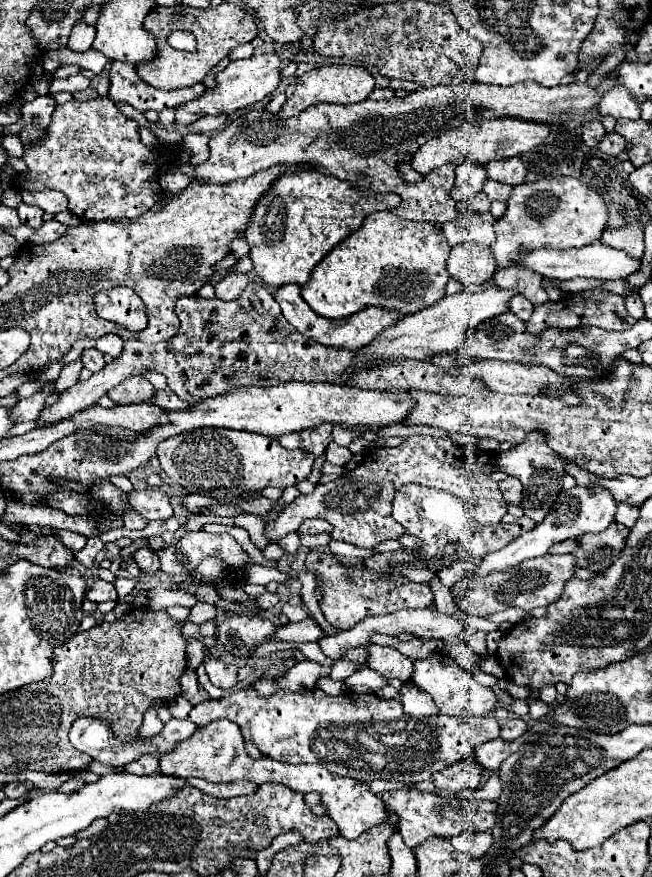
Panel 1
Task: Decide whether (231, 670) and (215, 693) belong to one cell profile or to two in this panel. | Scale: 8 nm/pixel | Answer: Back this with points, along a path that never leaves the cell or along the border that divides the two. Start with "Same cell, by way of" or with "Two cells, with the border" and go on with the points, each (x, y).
Two cells, with the border (204, 664), (206, 672), (208, 672), (209, 679), (217, 687), (221, 687), (221, 689), (224, 689), (226, 692)

